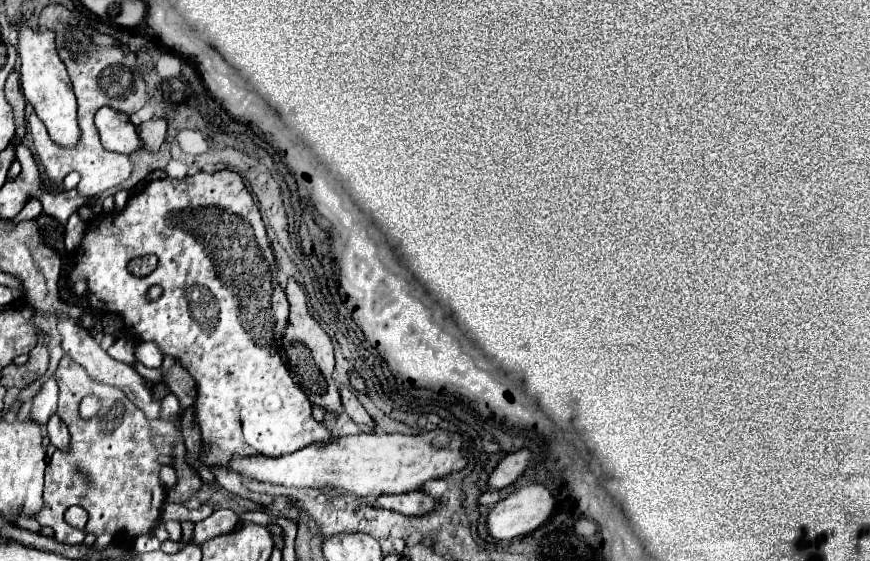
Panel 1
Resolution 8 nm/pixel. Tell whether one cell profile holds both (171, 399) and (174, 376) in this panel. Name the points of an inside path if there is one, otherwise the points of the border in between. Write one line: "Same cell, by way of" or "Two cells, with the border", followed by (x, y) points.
Two cells, with the border (171, 393), (175, 393), (179, 397), (181, 407), (179, 413), (176, 416), (174, 416), (171, 420)

